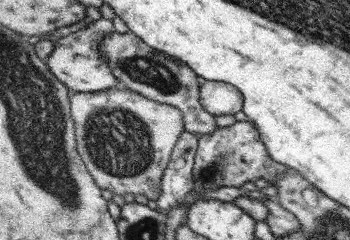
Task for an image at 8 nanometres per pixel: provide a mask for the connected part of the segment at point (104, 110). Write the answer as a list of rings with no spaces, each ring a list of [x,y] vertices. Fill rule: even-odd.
[[[116,87],[96,93],[71,91],[71,114],[77,129],[78,149],[87,164],[88,171],[95,177],[100,189],[108,189],[114,195],[143,195],[151,204],[161,201],[165,193],[166,171],[171,155],[185,132],[183,111],[180,108],[148,99],[134,90]]]

